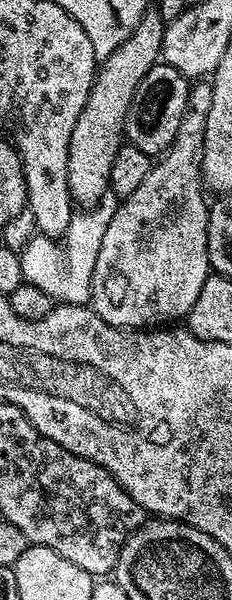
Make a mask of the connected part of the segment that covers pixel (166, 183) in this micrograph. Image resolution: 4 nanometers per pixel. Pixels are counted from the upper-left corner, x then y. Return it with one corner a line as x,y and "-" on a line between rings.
207,79
190,82
187,91
187,114
177,127
175,144
152,164
149,175
141,182
141,187
133,195
122,198
115,206
113,219
105,227
105,239
101,239
101,251
97,251
97,263
93,263
93,283
91,284
90,308
105,323
118,329
150,330
163,327
186,318
187,312
197,303
201,287
212,272
207,250
207,214
209,201
203,198
203,144
205,143
205,123
209,107
213,107
214,84

